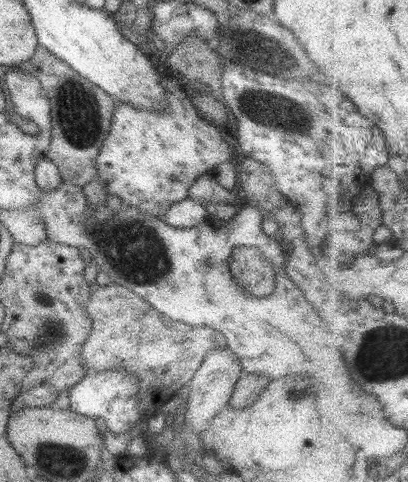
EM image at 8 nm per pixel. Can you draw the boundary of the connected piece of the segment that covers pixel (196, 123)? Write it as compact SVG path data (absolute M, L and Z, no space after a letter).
M161 76L161 84L167 107L159 115L115 101L109 132L95 158L96 176L103 181L107 196L115 195L122 204L160 218L173 203L187 198L187 190L198 176L213 171L221 162L232 161L235 155L223 140L223 129L197 115L175 80Z

